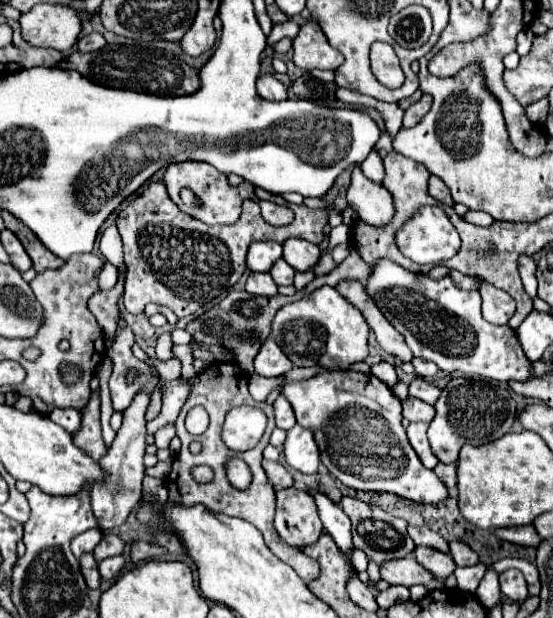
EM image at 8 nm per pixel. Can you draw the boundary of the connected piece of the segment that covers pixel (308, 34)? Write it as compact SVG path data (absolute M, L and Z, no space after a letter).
M308 20L300 26L298 36L292 42L292 50L294 50L292 56L294 64L304 70L310 68L336 70L344 62L344 56L330 46L324 32L318 28L314 20Z

